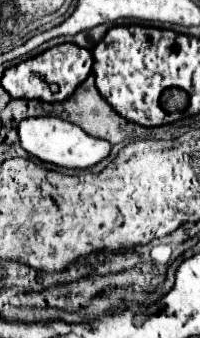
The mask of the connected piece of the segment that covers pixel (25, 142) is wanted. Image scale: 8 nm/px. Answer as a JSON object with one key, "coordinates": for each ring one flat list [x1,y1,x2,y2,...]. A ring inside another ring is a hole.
{"coordinates":[[29,117,29,119,23,119,19,123,17,131,19,131,21,147,29,155,33,155,33,157,37,157,45,163,59,165,59,167,87,169,87,167,93,167,95,163,99,163,101,159,105,159,111,151,111,143,107,143,103,139,97,139,97,137,91,137,81,127,77,127,69,121,57,119,57,117]]}

